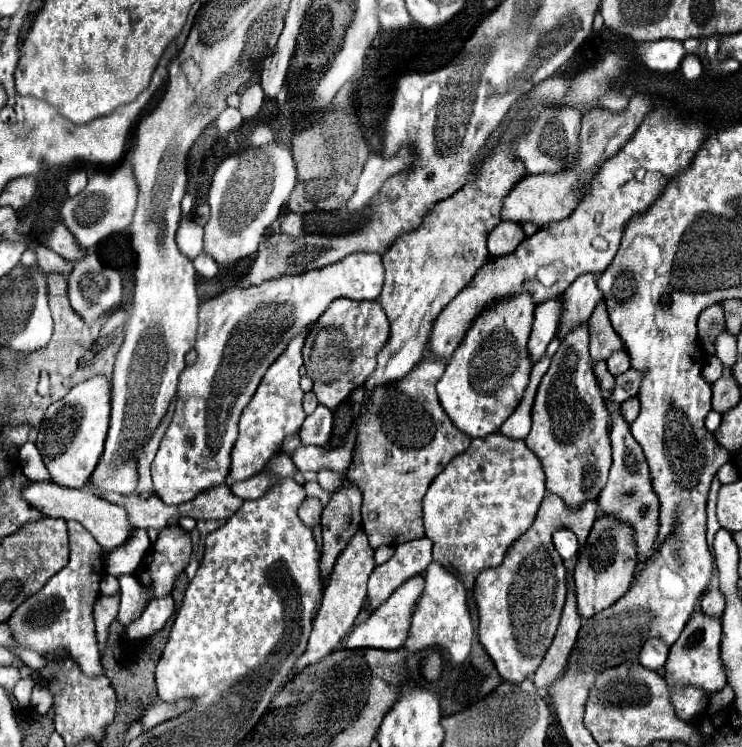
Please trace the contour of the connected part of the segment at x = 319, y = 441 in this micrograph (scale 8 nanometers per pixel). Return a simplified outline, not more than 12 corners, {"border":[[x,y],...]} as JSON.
{"border":[[319,405],[304,420],[303,444],[327,445],[333,412]]}

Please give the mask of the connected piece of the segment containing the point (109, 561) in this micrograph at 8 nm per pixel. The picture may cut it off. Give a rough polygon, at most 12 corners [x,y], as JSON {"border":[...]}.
{"border":[[143,529],[107,553],[105,571],[115,577],[139,569],[151,541]]}

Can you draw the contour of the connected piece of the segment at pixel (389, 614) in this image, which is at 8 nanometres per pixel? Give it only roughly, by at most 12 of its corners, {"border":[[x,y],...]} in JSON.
{"border":[[411,577],[343,639],[343,649],[403,645],[425,587]]}

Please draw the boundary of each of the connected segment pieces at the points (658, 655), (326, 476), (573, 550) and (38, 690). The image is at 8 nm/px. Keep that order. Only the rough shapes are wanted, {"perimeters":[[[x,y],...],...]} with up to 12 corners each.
{"perimeters":[[[649,639],[639,653],[645,669],[657,671],[669,657],[661,639]],[[321,469],[317,481],[327,491],[343,485],[341,475]],[[559,529],[553,543],[559,555],[569,561],[577,555],[579,541],[573,531]],[[35,685],[30,704],[39,715],[52,707],[49,689]]]}

